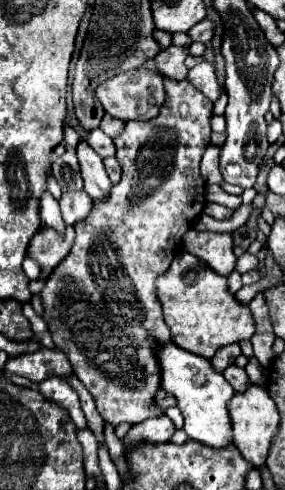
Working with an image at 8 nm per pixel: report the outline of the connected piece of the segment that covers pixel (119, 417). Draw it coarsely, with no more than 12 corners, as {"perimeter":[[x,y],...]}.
{"perimeter":[[214,104],[114,138],[122,178],[40,292],[114,426],[162,414],[156,278],[206,206]]}

